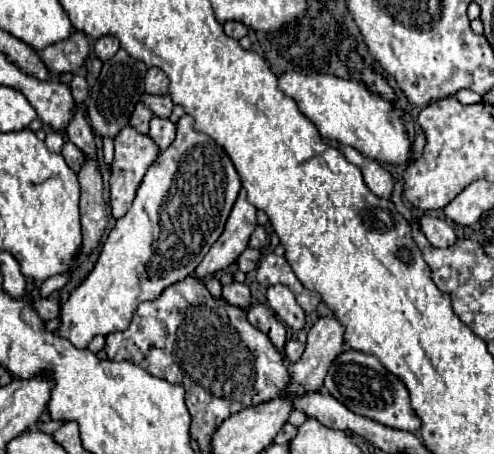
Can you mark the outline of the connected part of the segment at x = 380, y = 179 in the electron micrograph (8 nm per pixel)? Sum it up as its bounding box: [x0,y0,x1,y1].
[348,149,394,199]

